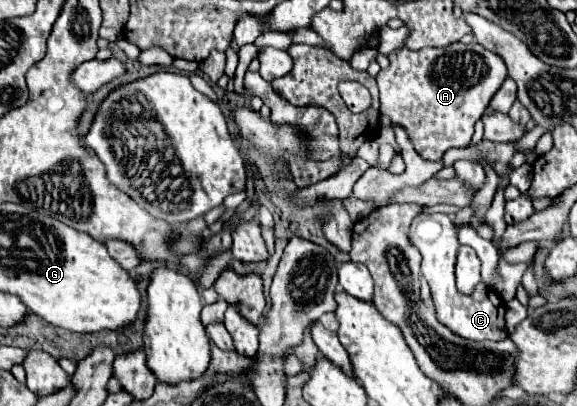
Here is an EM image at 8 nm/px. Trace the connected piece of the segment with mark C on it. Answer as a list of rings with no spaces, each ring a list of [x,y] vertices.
[[[422,213],[414,219],[410,227],[410,239],[422,253],[422,275],[426,277],[430,291],[432,291],[432,301],[436,307],[436,319],[446,325],[452,333],[458,337],[464,337],[468,341],[502,341],[506,339],[508,331],[504,325],[504,311],[506,305],[500,299],[500,295],[490,289],[488,285],[478,285],[476,293],[470,297],[458,293],[456,289],[456,279],[454,279],[454,263],[456,263],[456,253],[458,253],[458,239],[456,239],[456,229],[450,221],[448,215],[444,213]]]

